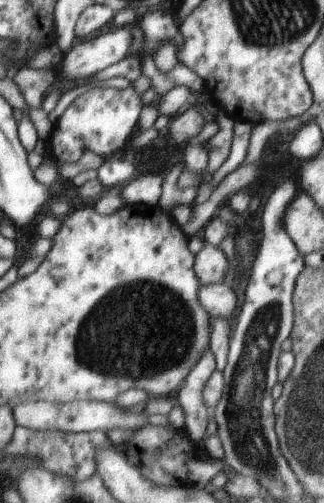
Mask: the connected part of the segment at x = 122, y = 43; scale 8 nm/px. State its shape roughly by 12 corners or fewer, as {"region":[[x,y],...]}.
{"region":[[134,26],[78,40],[63,55],[55,85],[119,63]]}

